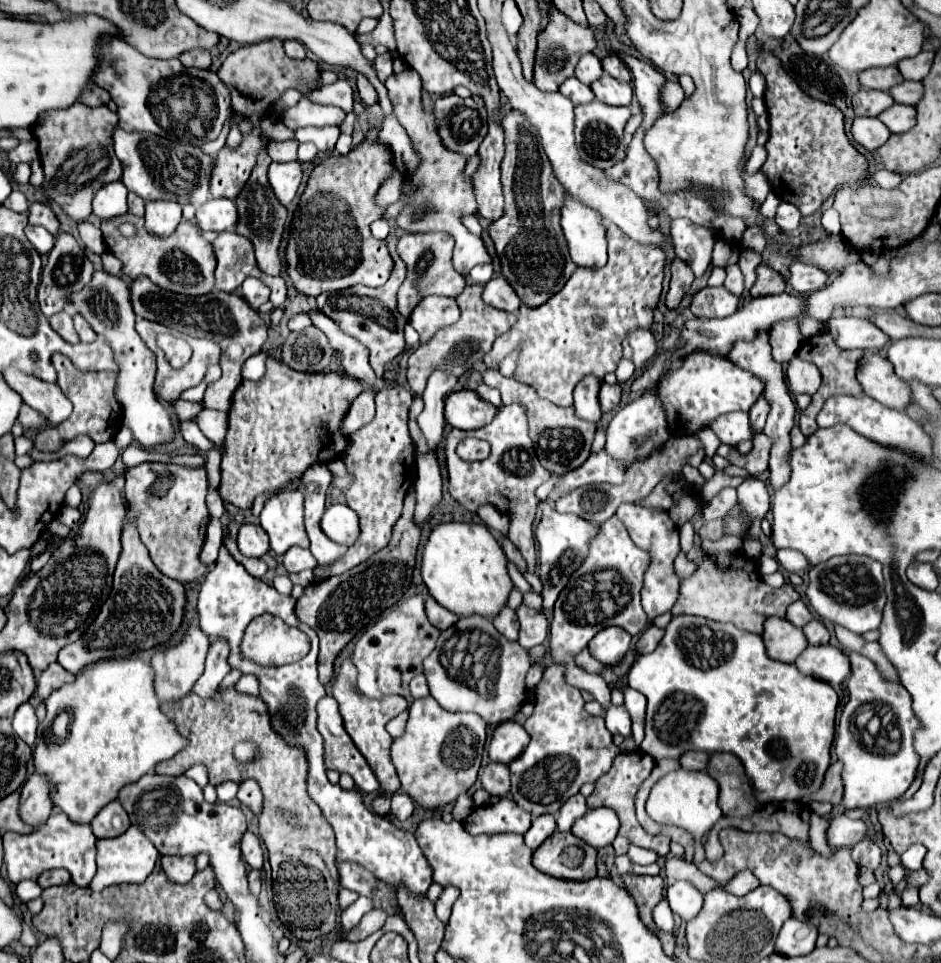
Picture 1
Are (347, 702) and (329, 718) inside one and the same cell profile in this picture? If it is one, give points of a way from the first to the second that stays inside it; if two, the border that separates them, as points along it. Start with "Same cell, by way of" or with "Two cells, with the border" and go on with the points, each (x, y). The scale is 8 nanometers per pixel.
Two cells, with the border (332, 696), (338, 702), (341, 722), (343, 722), (350, 739), (358, 748), (358, 751), (362, 753), (370, 769), (374, 772), (376, 779), (379, 781)

